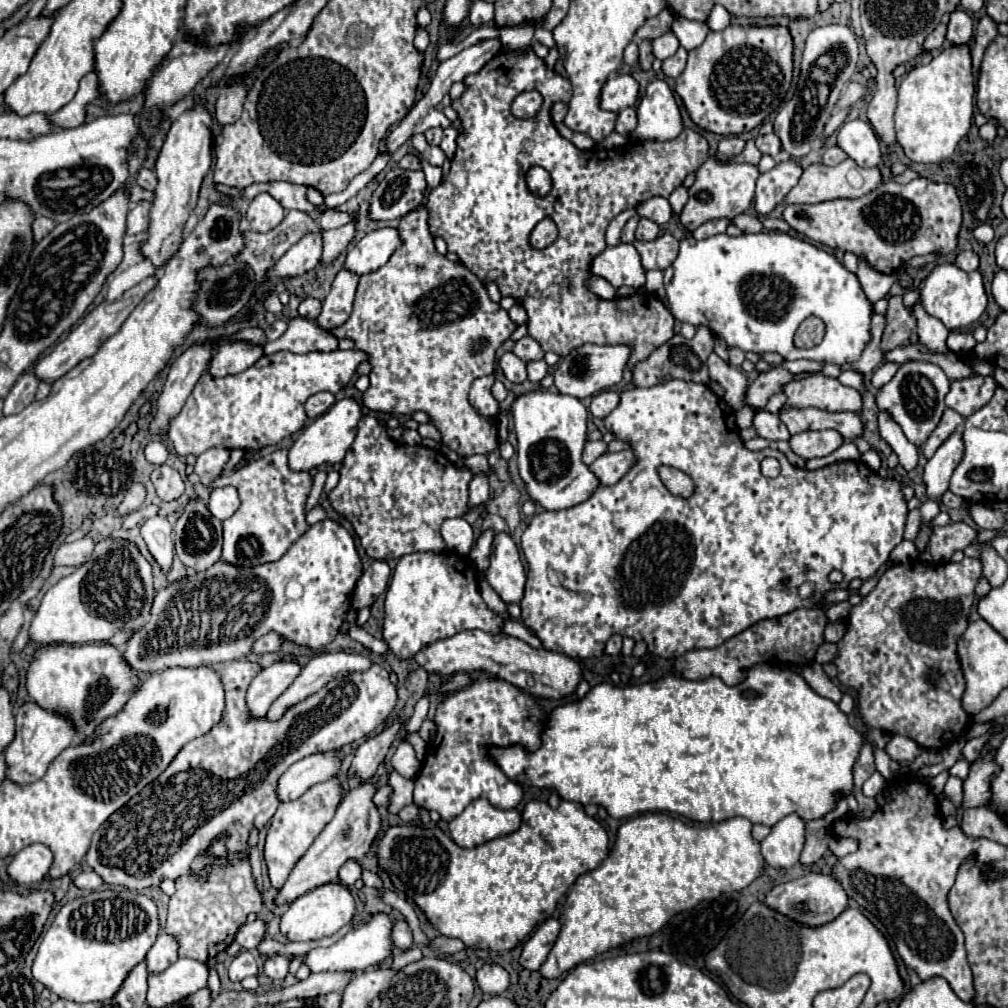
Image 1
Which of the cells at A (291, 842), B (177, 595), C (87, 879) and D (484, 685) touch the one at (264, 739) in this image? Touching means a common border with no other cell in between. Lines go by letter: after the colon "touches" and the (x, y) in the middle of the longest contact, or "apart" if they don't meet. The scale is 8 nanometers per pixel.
A: touches (274, 814)
B: touches (232, 660)
C: touches (98, 874)
D: apart

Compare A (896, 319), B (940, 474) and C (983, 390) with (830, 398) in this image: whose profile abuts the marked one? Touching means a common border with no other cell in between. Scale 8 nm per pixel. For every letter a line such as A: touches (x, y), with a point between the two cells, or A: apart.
A: apart
B: apart
C: apart

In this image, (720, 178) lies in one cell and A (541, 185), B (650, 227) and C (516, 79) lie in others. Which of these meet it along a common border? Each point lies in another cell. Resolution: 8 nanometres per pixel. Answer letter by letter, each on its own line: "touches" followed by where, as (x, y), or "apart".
A: apart
B: apart
C: touches (701, 163)

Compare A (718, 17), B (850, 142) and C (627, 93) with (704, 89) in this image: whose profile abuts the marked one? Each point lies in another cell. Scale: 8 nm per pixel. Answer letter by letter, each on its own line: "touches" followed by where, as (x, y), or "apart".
A: touches (720, 30)
B: apart
C: apart

